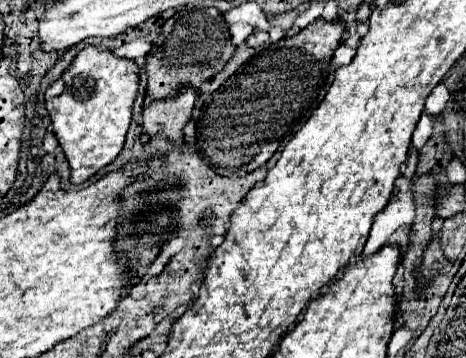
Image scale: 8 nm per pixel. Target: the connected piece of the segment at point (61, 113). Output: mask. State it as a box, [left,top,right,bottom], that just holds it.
[46,46,138,184]

